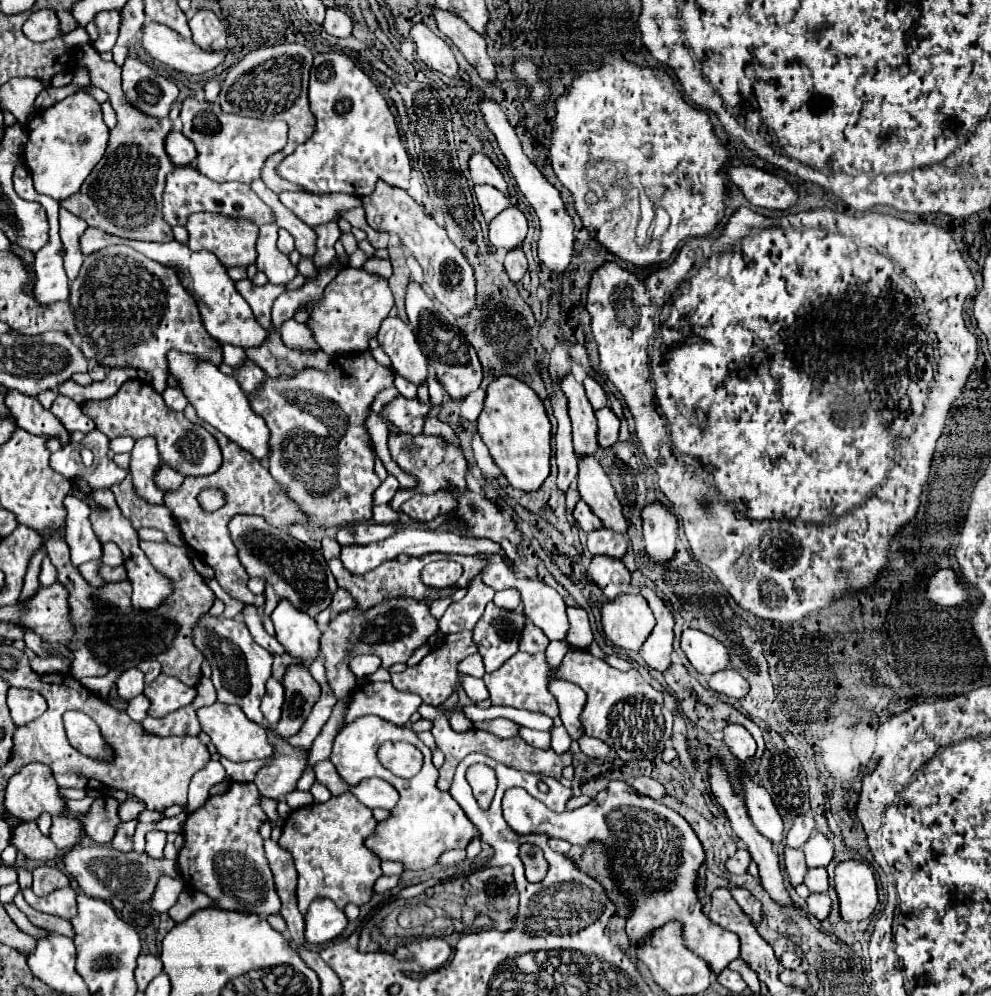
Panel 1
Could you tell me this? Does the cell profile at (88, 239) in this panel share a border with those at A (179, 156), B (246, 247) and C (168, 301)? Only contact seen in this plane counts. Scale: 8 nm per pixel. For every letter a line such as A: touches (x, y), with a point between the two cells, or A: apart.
A: apart
B: touches (210, 252)
C: touches (177, 273)

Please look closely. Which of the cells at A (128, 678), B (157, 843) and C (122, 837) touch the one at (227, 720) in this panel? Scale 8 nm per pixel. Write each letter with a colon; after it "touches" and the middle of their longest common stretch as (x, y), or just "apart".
A: apart
B: apart
C: apart

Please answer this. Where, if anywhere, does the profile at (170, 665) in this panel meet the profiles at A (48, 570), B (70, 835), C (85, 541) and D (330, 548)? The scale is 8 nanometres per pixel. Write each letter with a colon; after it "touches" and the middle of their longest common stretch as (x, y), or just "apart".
A: touches (54, 566)
B: apart
C: touches (69, 549)
D: apart

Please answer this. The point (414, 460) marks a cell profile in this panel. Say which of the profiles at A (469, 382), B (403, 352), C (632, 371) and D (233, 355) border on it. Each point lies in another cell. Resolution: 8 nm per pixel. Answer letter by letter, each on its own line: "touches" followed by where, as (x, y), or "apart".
A: apart
B: apart
C: apart
D: apart

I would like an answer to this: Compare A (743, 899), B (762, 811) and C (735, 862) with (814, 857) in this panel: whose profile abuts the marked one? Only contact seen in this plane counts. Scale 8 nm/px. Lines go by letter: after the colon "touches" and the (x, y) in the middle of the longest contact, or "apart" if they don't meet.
A: apart
B: apart
C: apart

